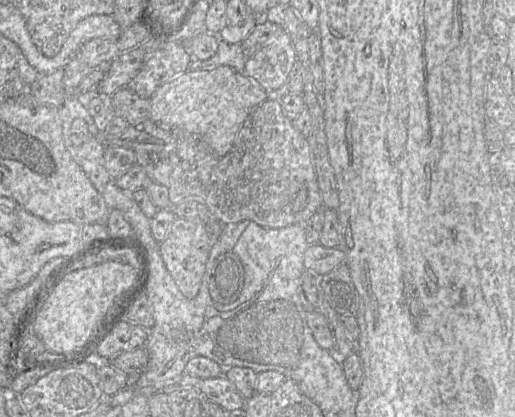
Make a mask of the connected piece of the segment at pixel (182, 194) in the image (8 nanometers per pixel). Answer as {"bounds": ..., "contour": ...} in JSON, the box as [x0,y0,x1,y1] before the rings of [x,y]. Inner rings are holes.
{"bounds":[97,86,323,228],"contour":[[[127,86],[110,97],[116,116],[125,119],[130,127],[118,136],[105,136],[99,132],[97,139],[104,146],[132,149],[136,156],[136,165],[143,168],[152,181],[168,188],[172,206],[197,201],[206,205],[223,225],[252,221],[269,228],[305,223],[312,214],[323,209],[309,143],[285,116],[279,101],[267,99],[253,108],[238,131],[231,150],[219,157],[199,137],[181,130],[164,128],[151,121],[149,99],[139,96]]]}

